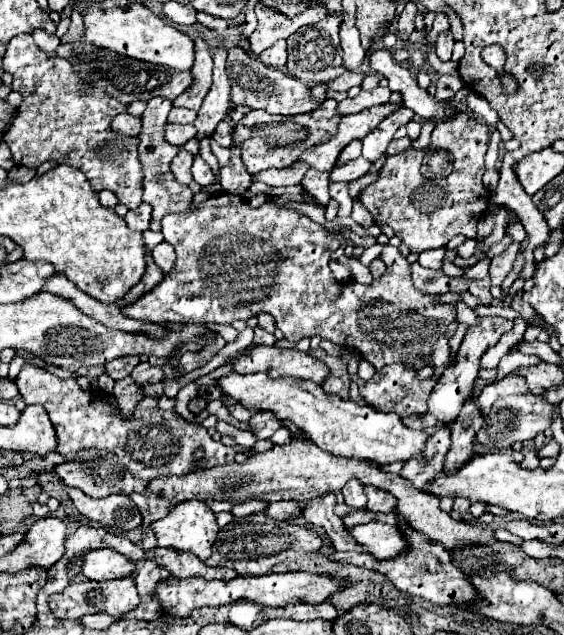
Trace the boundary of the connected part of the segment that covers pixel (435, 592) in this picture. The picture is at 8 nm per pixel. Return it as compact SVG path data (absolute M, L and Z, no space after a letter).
M399 516L399 524L397 524L405 534L411 534L411 548L395 558L389 560L373 560L373 556L369 554L359 554L359 552L333 552L331 558L339 560L339 562L347 562L347 564L355 564L355 566L365 566L369 570L377 570L381 574L385 574L389 580L393 580L393 584L411 596L419 596L423 600L429 600L437 606L459 606L459 604L477 604L477 590L473 588L473 584L469 582L469 578L457 570L451 564L451 556L445 548L441 548L441 544L433 544L431 540L427 540L425 536L421 536L421 532L411 530L409 524Z

